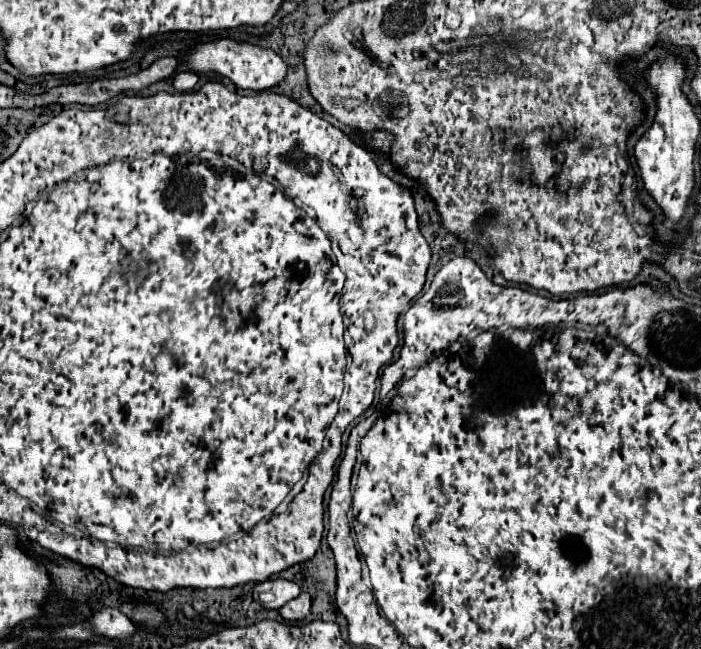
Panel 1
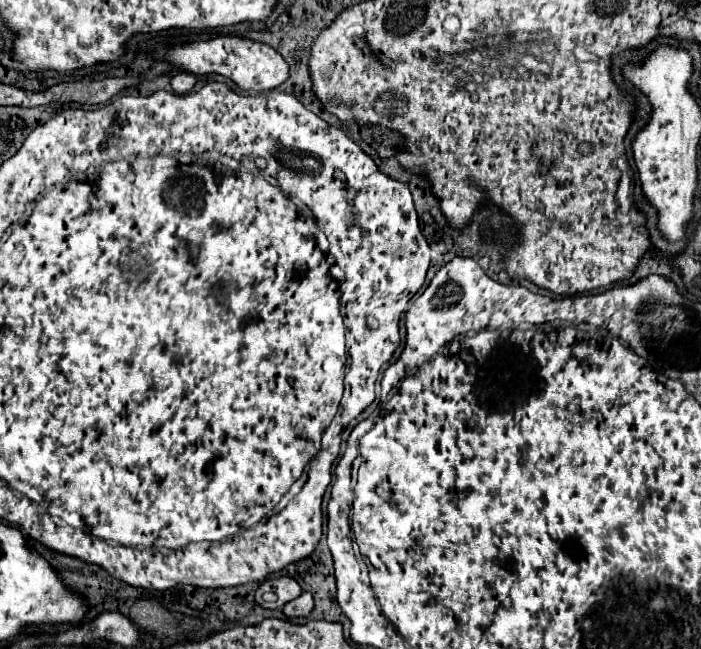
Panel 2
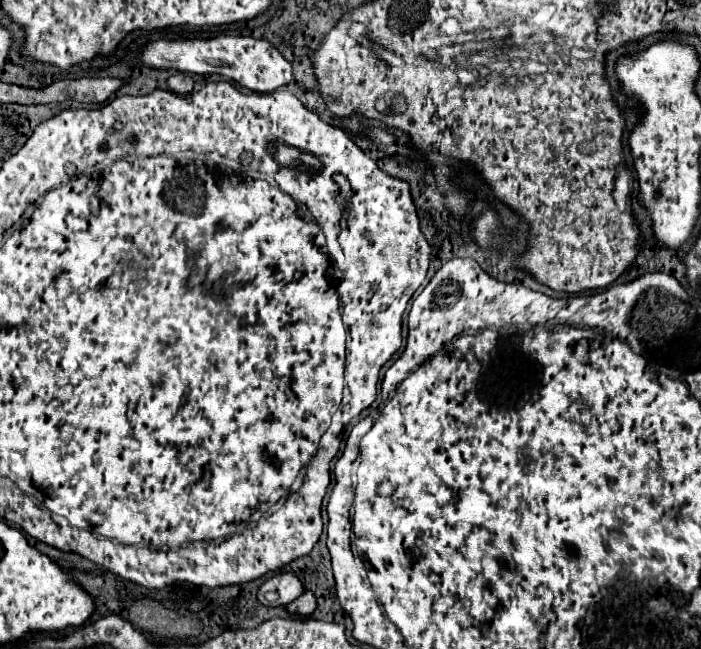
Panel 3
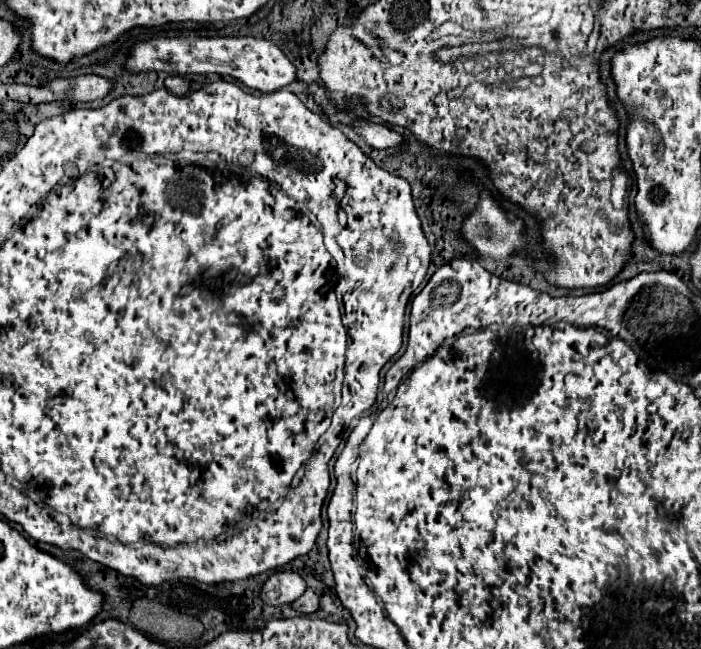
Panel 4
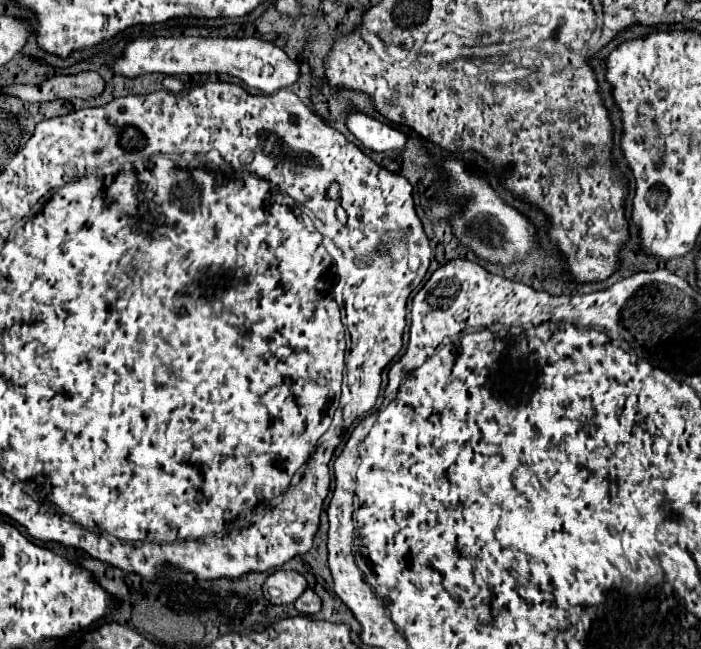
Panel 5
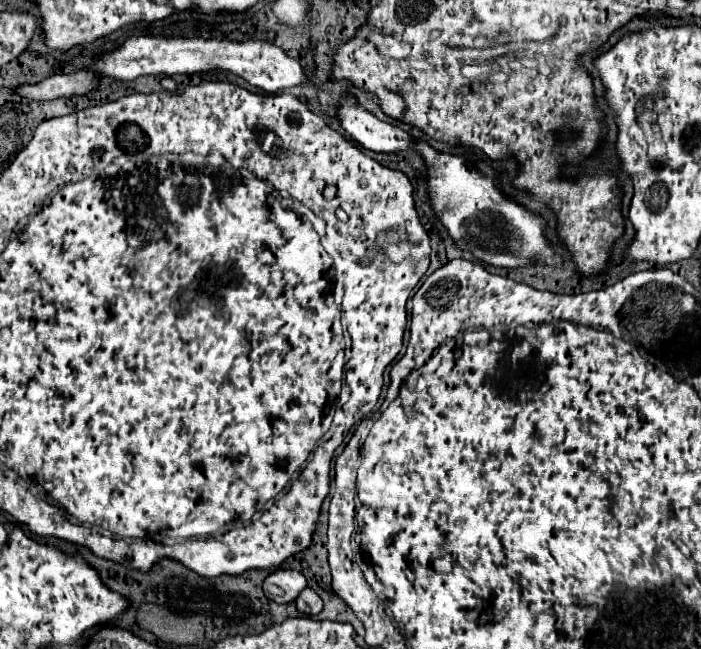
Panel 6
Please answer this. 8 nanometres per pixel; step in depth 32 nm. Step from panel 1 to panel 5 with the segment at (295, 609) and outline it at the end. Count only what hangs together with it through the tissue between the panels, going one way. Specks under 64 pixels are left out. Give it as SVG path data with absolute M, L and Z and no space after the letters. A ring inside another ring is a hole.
M306 588L304 594L294 602L294 608L300 614L316 614L322 608L322 602L320 602L320 598L310 588Z

